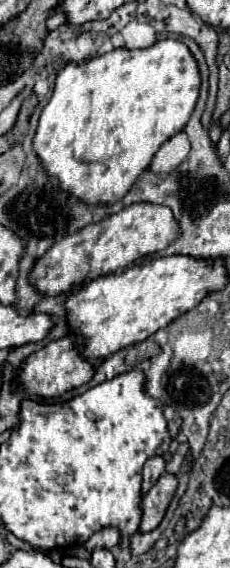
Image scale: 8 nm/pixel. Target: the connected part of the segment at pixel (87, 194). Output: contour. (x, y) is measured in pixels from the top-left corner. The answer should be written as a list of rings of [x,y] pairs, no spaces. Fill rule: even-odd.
[[[162,39],[162,41],[156,41],[154,45],[150,45],[148,49],[126,49],[126,47],[120,47],[120,49],[114,49],[110,53],[104,53],[100,57],[92,57],[88,61],[82,63],[68,63],[56,77],[56,87],[54,87],[54,93],[52,93],[52,99],[48,101],[48,105],[42,109],[42,115],[40,115],[40,121],[38,121],[38,131],[36,131],[36,137],[34,137],[34,151],[36,155],[42,159],[42,163],[46,165],[48,173],[50,175],[56,175],[58,181],[60,181],[60,187],[68,193],[72,193],[74,197],[86,201],[86,203],[114,203],[118,199],[122,199],[128,189],[134,185],[134,181],[138,179],[138,175],[150,167],[152,163],[152,157],[156,155],[156,151],[160,149],[160,145],[164,141],[168,141],[168,137],[176,135],[178,131],[184,129],[184,125],[188,123],[194,107],[196,107],[196,101],[198,101],[198,93],[200,93],[200,71],[198,71],[198,63],[194,59],[194,55],[190,53],[190,49],[182,43],[182,41],[176,41],[176,39]]]

